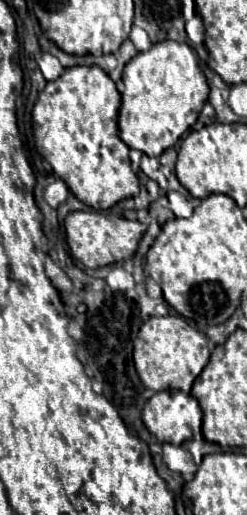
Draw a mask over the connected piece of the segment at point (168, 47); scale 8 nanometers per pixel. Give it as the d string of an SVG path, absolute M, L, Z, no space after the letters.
M175 40L157 42L147 52L135 54L125 64L123 84L123 104L119 112L121 140L147 156L159 156L171 148L195 124L209 96L209 86L197 64L195 50Z

